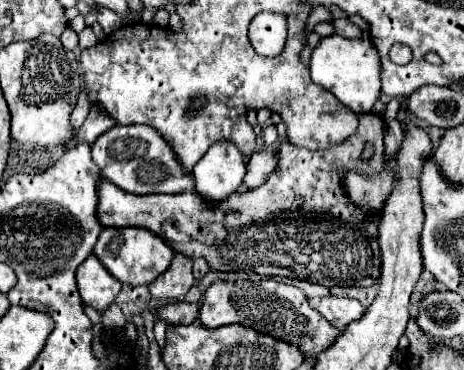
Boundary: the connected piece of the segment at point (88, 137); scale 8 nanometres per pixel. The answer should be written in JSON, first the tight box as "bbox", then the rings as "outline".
{"bbox":[76,108,116,144],"outline":[[[90,108],[90,114],[88,118],[84,120],[82,128],[76,132],[76,140],[78,142],[88,142],[92,144],[100,134],[108,132],[110,128],[116,126],[116,120],[104,112],[100,112],[100,108]]]}

